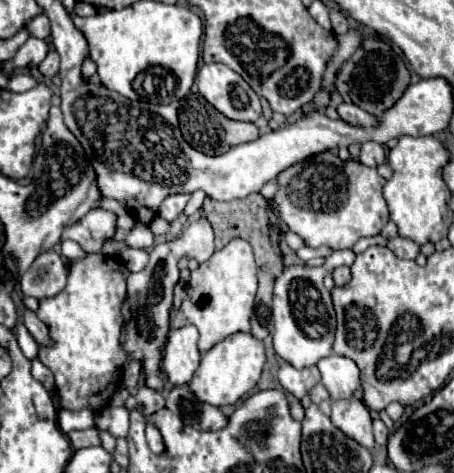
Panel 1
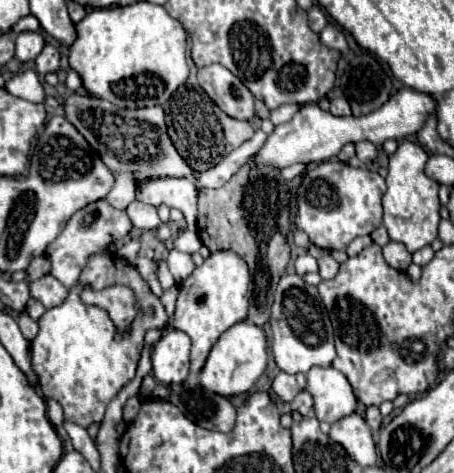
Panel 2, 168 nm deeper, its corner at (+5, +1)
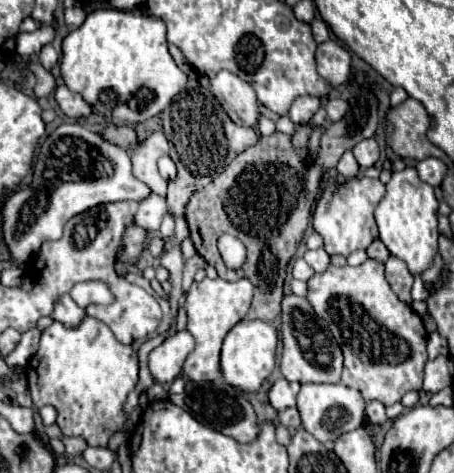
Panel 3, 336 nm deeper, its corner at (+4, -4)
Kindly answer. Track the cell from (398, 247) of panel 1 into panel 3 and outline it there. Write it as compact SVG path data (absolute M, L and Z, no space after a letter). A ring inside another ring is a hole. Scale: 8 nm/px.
M389 257L385 263L385 279L389 281L393 293L407 305L411 305L411 285L413 285L413 275L409 273L407 265L397 259L397 257Z

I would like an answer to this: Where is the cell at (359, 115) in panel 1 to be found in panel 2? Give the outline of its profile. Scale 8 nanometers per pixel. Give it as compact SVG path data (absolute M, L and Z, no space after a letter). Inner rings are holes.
M334 98L330 102L330 112L334 116L352 116L352 110L350 110L350 104L346 102L346 98Z

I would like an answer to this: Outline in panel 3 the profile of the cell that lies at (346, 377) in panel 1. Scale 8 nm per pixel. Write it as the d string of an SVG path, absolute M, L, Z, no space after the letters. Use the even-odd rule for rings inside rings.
M325 383L301 385L301 391L297 395L297 409L299 409L303 429L321 443L335 441L343 433L349 433L349 431L361 427L365 421L365 401L363 401L361 393L357 389L345 387L341 383L337 383L337 385L325 385Z

